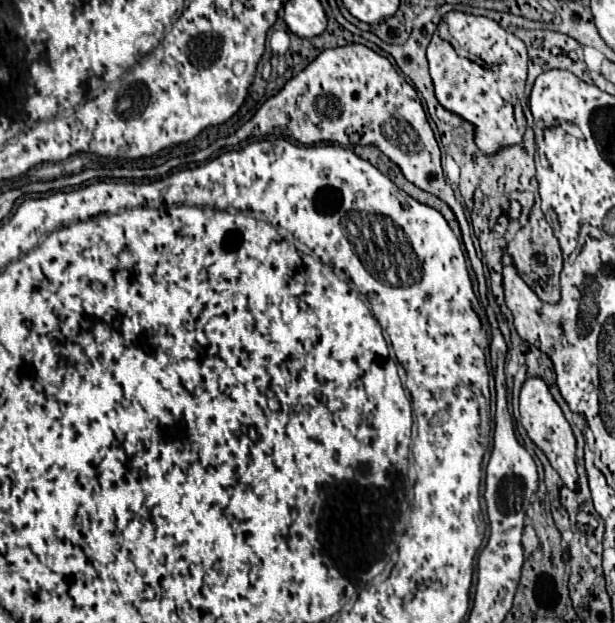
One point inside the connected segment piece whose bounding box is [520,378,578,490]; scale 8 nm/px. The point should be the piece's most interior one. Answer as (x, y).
(541, 417)

